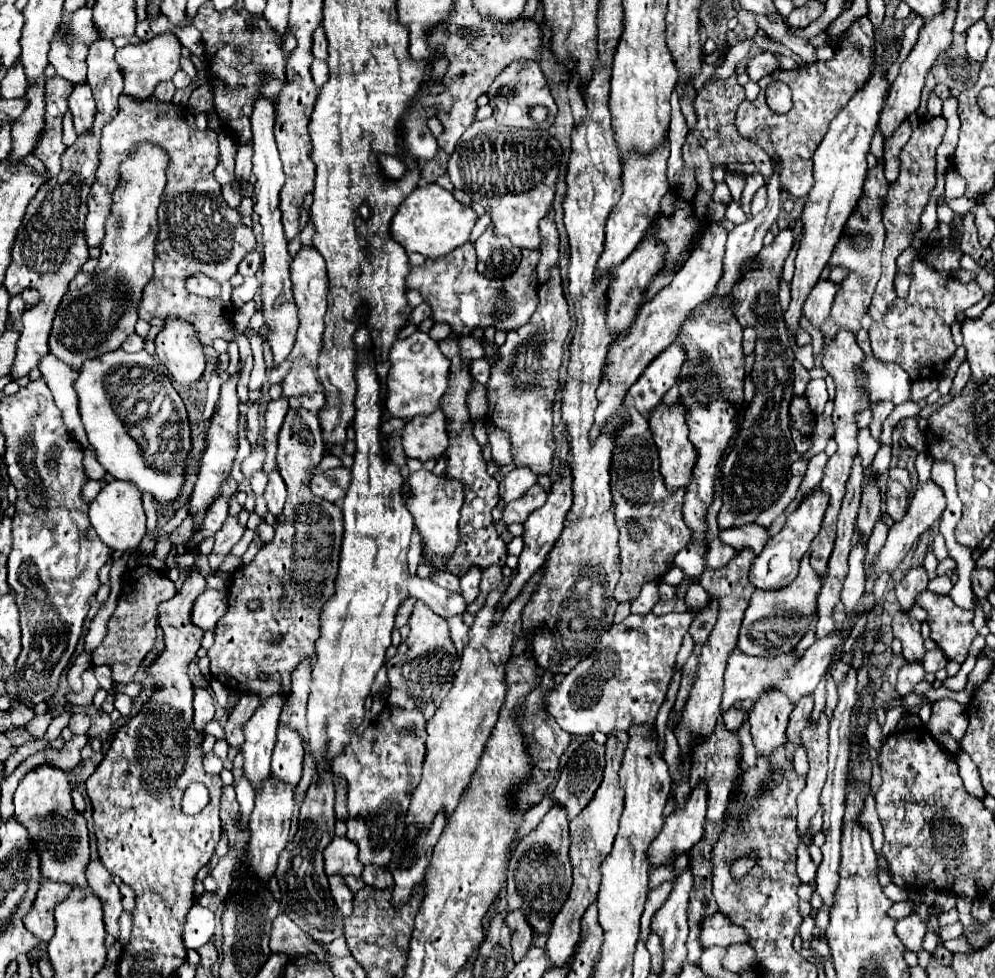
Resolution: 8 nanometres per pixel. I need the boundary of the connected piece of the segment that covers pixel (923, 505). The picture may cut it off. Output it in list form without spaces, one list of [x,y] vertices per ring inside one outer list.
[[[931,479],[925,481],[925,483],[919,483],[919,485],[917,485],[917,491],[915,491],[915,495],[913,495],[913,499],[911,499],[911,505],[909,505],[907,515],[903,517],[901,523],[895,523],[895,525],[889,529],[887,543],[885,543],[885,547],[879,551],[879,555],[877,555],[875,563],[873,563],[875,577],[879,577],[883,571],[893,573],[893,571],[901,565],[901,561],[903,561],[903,557],[907,555],[907,551],[911,549],[911,545],[919,539],[919,535],[925,533],[935,521],[939,521],[939,517],[941,517],[943,511],[945,511],[945,495],[943,495],[943,489],[941,489],[935,481],[931,481]]]

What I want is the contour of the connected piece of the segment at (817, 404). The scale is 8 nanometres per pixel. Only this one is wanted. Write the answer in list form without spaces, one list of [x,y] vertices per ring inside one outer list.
[[[813,379],[813,381],[809,381],[807,391],[805,391],[805,397],[807,397],[809,405],[811,405],[811,411],[815,415],[821,415],[825,403],[829,399],[827,397],[827,387],[825,387],[825,379]]]

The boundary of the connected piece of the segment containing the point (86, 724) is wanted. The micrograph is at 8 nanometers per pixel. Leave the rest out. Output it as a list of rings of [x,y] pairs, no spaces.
[[[77,713],[77,715],[73,715],[71,721],[69,721],[69,729],[71,729],[75,735],[87,733],[89,727],[91,727],[91,717],[89,717],[87,713]]]

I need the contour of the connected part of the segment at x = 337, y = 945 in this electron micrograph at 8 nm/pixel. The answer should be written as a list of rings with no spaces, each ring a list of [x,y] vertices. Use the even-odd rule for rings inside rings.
[[[339,937],[339,939],[335,939],[333,943],[325,945],[325,949],[327,949],[331,955],[335,955],[335,957],[347,957],[347,955],[349,955],[347,945],[345,945],[345,939],[343,939],[343,937]]]

